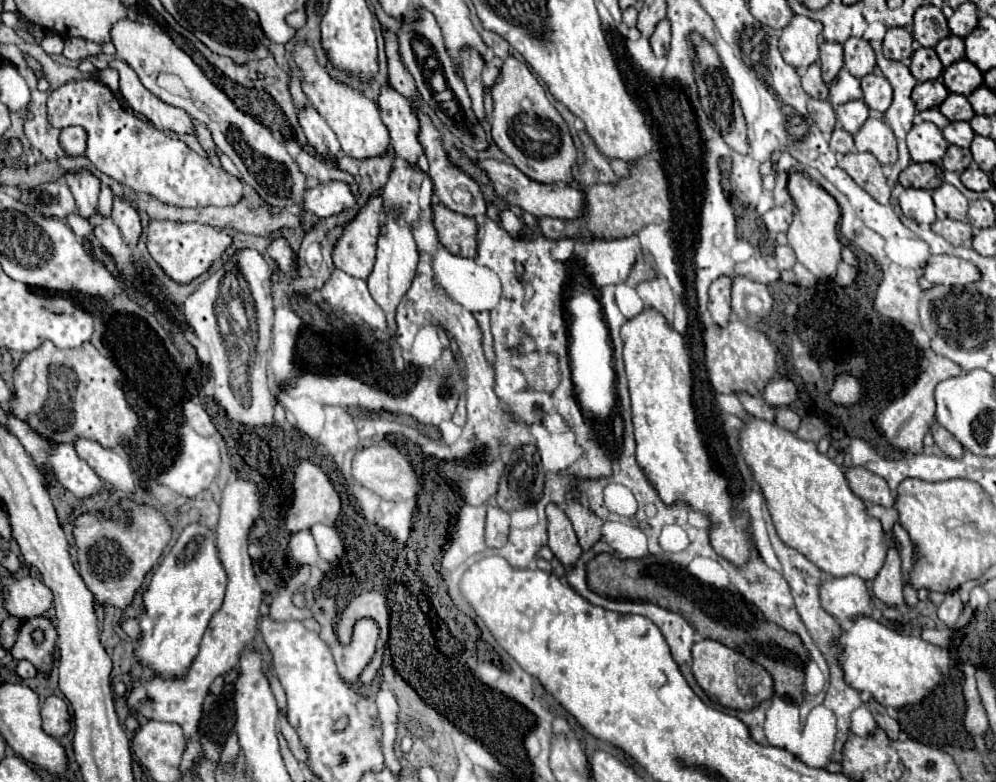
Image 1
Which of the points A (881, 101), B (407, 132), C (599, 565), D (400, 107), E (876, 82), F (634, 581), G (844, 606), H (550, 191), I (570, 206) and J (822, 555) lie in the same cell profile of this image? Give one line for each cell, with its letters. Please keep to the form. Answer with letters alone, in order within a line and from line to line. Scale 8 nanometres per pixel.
A E
B D
C F
G
H I
J

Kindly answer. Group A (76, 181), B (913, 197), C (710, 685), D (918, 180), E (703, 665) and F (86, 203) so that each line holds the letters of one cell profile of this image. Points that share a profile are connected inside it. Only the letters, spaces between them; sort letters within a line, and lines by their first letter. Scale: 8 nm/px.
A F
B
C E
D

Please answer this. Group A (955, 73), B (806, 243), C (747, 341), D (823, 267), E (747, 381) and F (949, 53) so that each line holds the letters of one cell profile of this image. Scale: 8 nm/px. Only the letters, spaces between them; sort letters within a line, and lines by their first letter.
A
B D
C E
F

